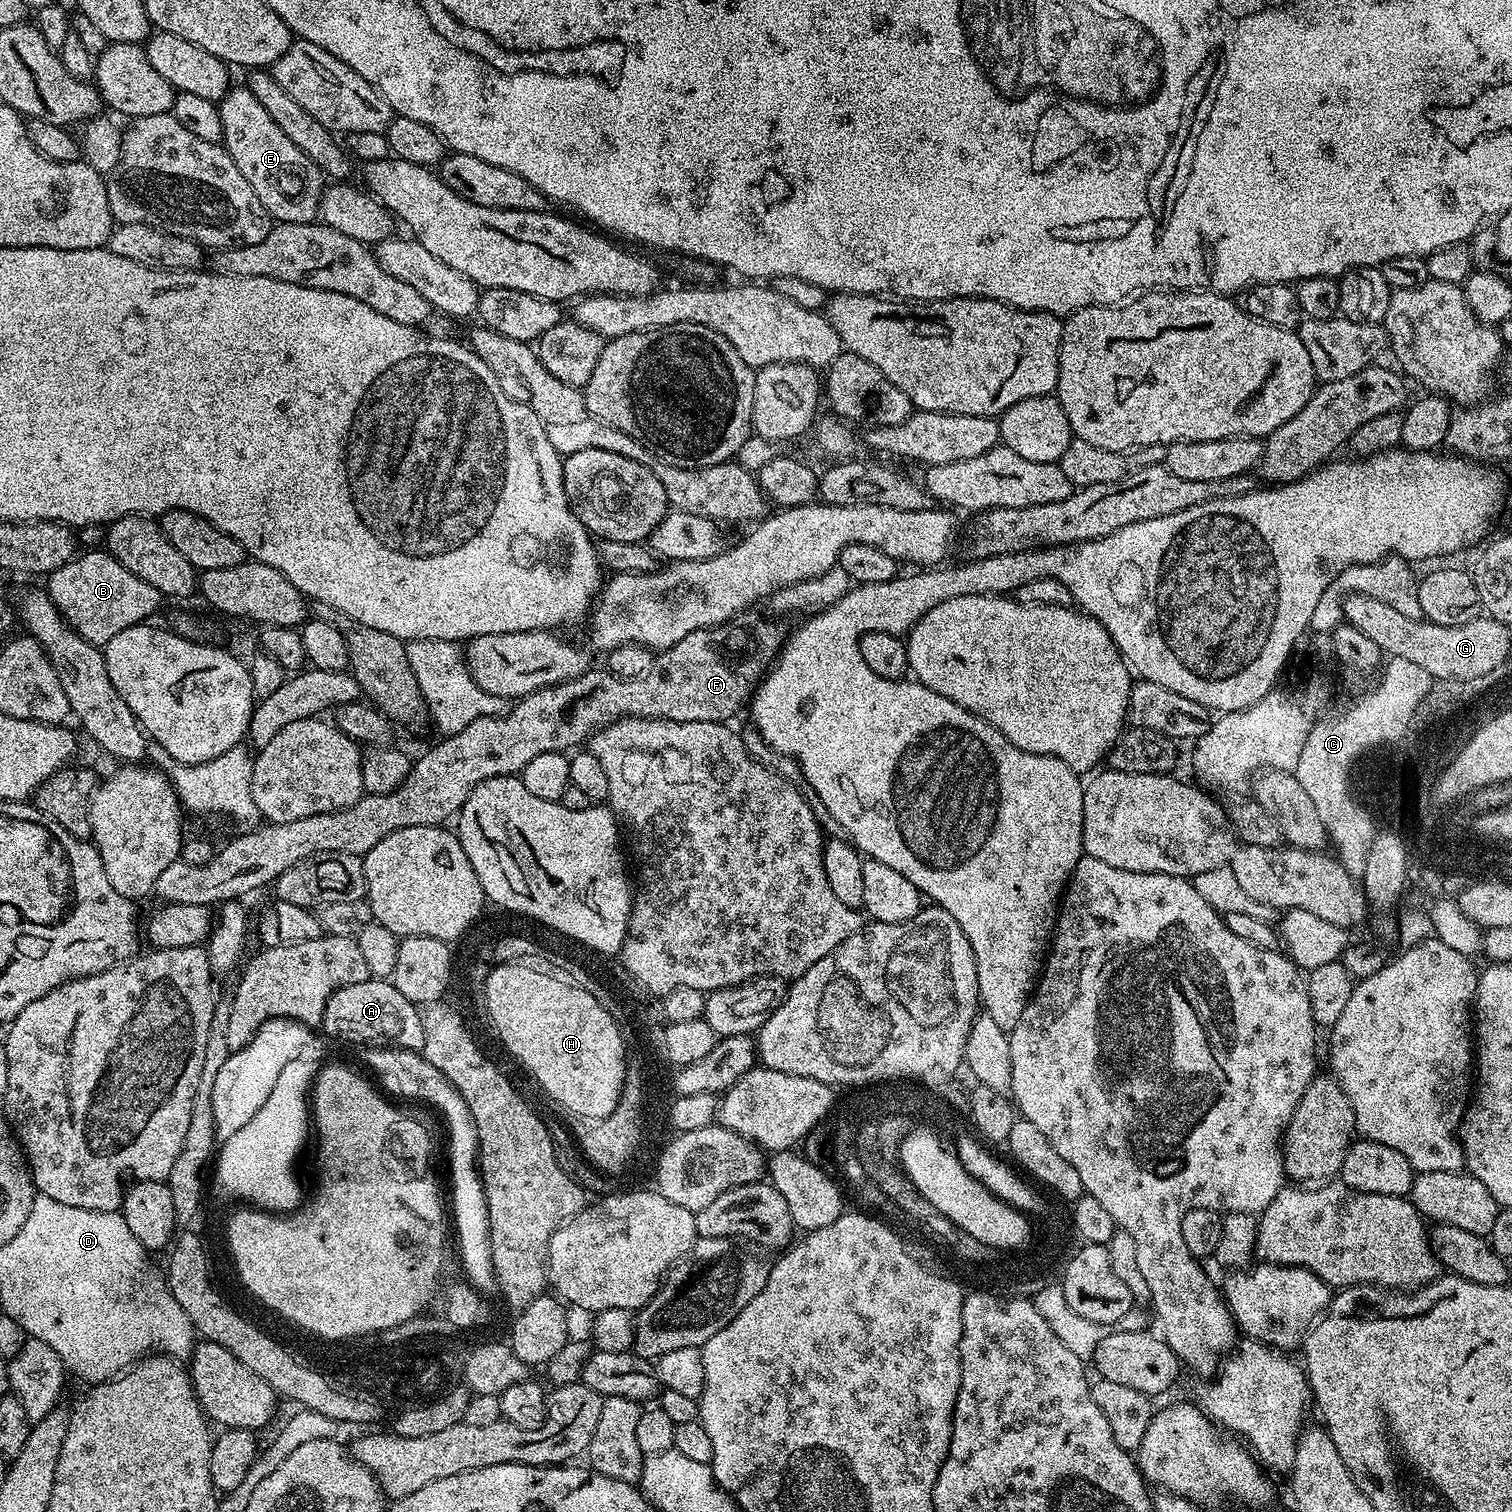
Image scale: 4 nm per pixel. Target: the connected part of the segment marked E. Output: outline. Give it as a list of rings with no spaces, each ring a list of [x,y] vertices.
[[[246,86],[229,88],[218,107],[224,131],[222,147],[234,158],[234,166],[238,166],[242,178],[254,186],[254,194],[266,206],[268,215],[282,224],[313,223],[326,187],[326,177],[320,167],[282,134],[274,118],[262,110],[262,102]]]

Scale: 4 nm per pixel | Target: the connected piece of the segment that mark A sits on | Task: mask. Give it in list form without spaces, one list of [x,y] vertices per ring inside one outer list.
[[[370,978],[366,982],[342,986],[328,999],[322,1032],[325,1032],[325,1037],[341,1036],[344,1040],[361,1040],[364,1046],[385,1044],[420,1052],[424,1046],[420,1013],[421,1009],[411,1004],[387,979]]]

